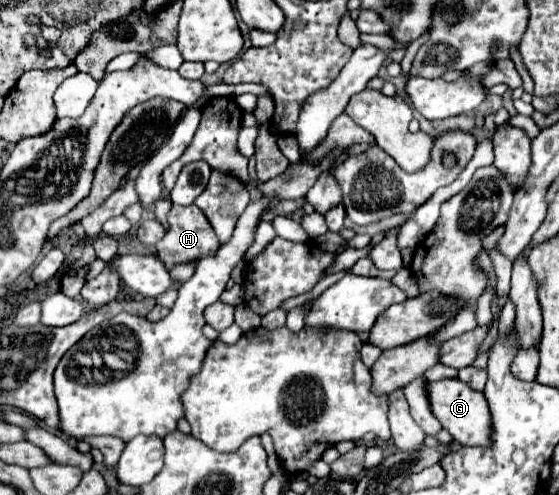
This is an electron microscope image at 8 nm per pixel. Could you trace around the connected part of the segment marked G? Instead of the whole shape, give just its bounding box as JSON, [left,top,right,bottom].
[428,378,492,446]

